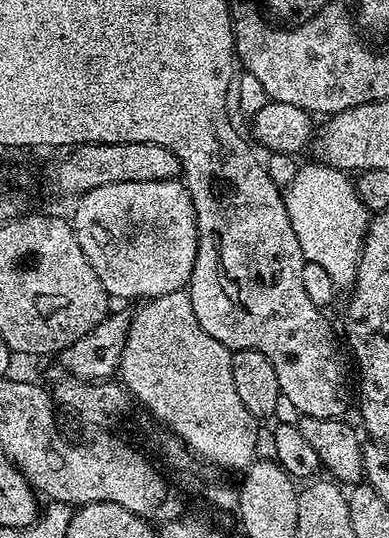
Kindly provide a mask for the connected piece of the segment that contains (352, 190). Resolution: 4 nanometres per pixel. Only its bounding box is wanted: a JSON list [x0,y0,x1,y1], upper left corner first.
[283,169,370,291]

